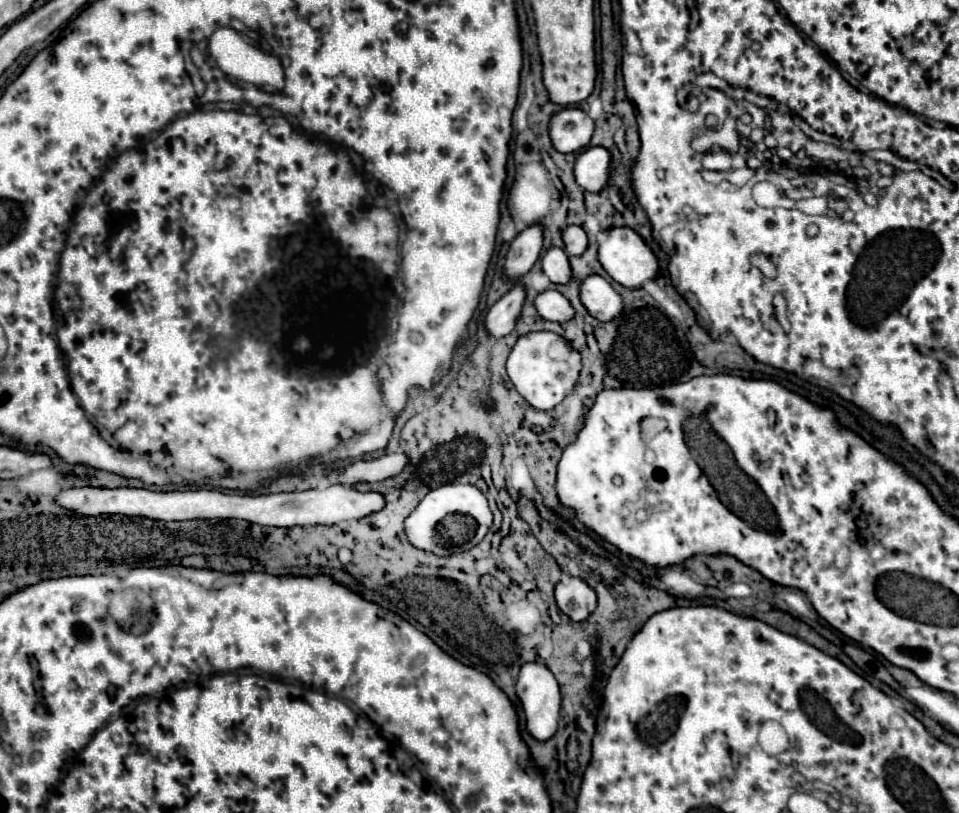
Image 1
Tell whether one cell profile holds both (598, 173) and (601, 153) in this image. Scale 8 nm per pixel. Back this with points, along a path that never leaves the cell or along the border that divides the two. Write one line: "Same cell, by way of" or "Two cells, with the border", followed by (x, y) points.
Same cell, by way of (602, 163)

